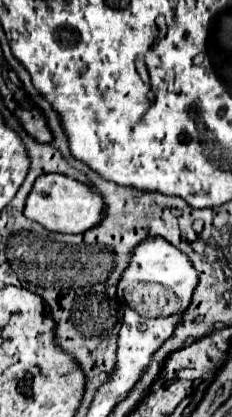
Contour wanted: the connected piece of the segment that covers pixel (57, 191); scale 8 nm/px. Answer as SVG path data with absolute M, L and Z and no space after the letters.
M44 174L36 180L28 200L26 200L26 218L42 224L52 232L66 232L66 234L82 234L88 228L94 228L104 220L104 200L96 194L90 186L62 176L62 174Z

